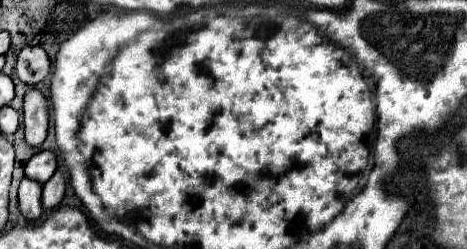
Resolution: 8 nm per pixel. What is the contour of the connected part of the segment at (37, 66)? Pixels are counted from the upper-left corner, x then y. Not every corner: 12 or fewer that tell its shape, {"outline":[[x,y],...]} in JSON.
{"outline":[[26,45],[16,61],[22,83],[36,85],[48,75],[42,47]]}

